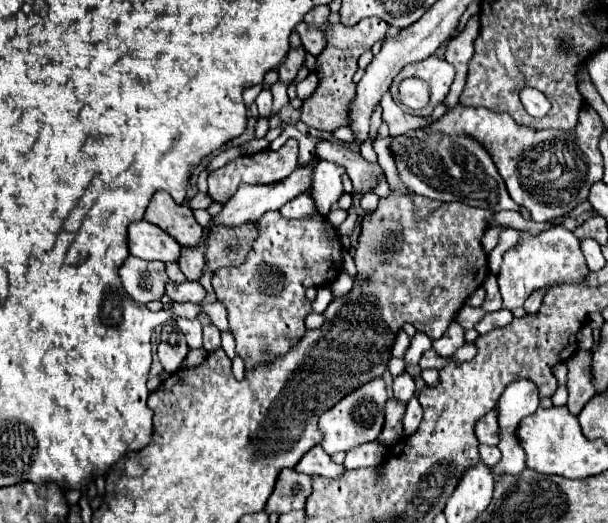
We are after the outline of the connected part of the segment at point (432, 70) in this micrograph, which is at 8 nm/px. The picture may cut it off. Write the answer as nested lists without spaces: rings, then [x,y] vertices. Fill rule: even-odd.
[[[428,56],[426,60],[408,64],[398,76],[422,76],[422,80],[430,86],[428,106],[422,110],[422,116],[428,116],[428,114],[432,114],[432,110],[438,104],[444,102],[444,98],[450,90],[450,84],[454,80],[454,68],[438,56]]]

